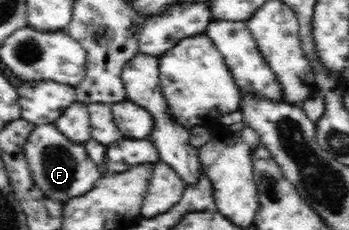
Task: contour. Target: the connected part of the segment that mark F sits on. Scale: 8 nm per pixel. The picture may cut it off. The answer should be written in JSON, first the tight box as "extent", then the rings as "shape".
{"extent":[23,123,102,204],"shape":[[[55,123],[37,125],[25,140],[23,153],[33,177],[33,183],[47,199],[65,204],[69,199],[89,192],[102,177],[83,144],[71,143]]]}

